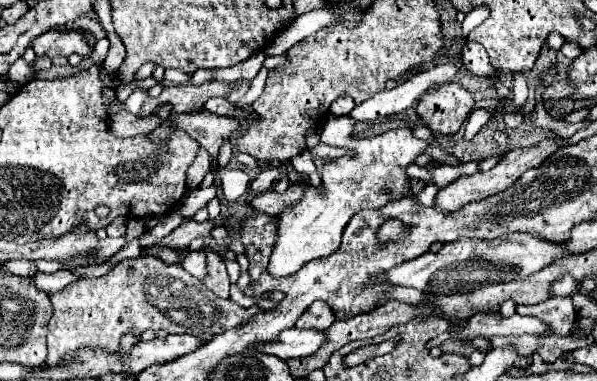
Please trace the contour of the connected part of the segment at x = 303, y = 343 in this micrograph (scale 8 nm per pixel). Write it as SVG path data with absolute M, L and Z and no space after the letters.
M291 328L291 330L283 330L277 336L277 340L265 342L261 352L263 354L275 354L281 360L301 358L301 356L307 356L313 350L317 350L321 342L323 342L323 332L319 332L319 330Z

